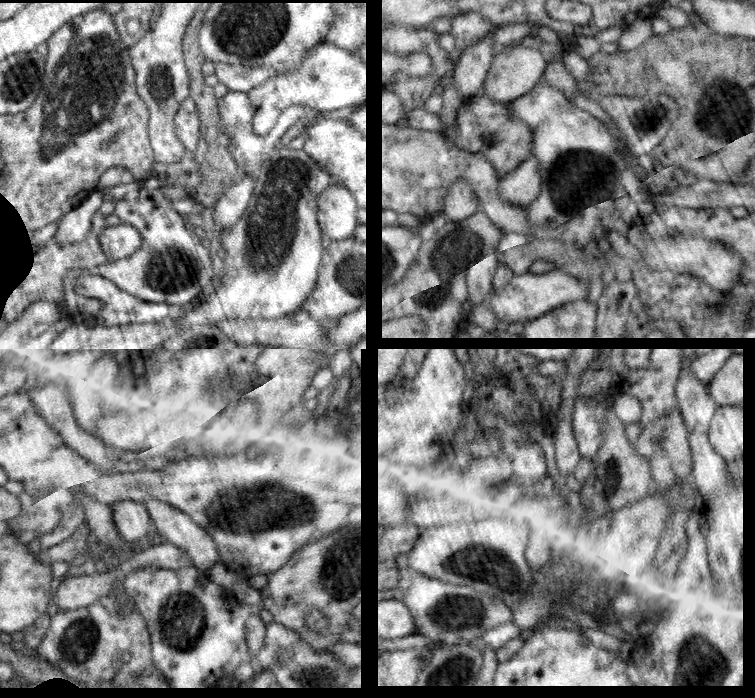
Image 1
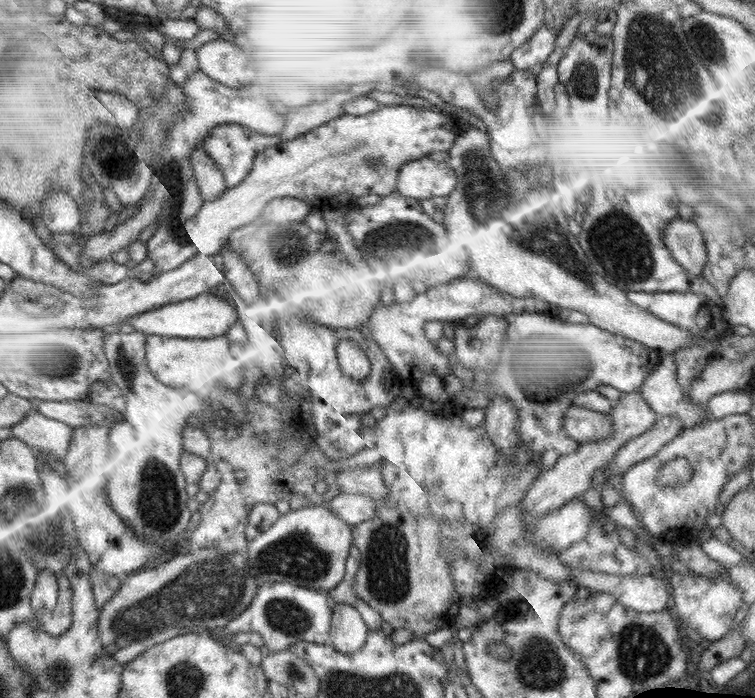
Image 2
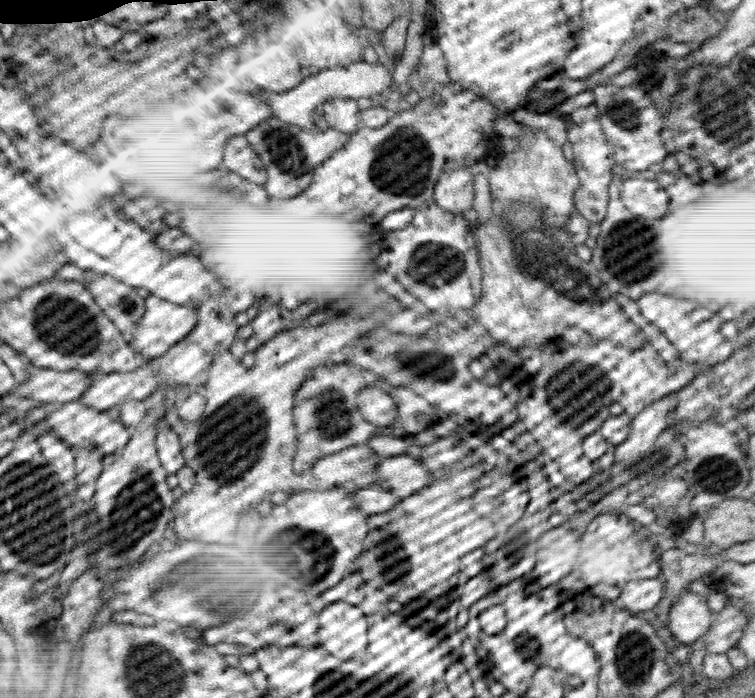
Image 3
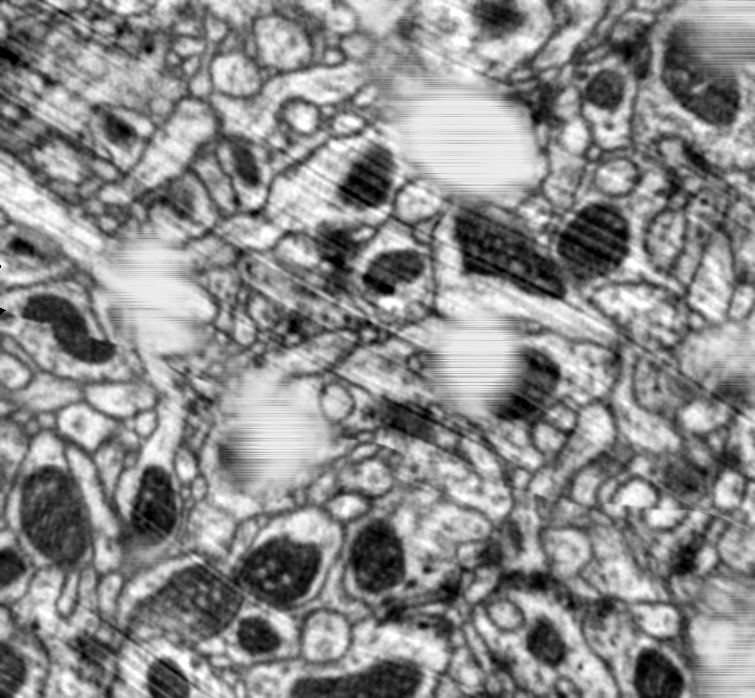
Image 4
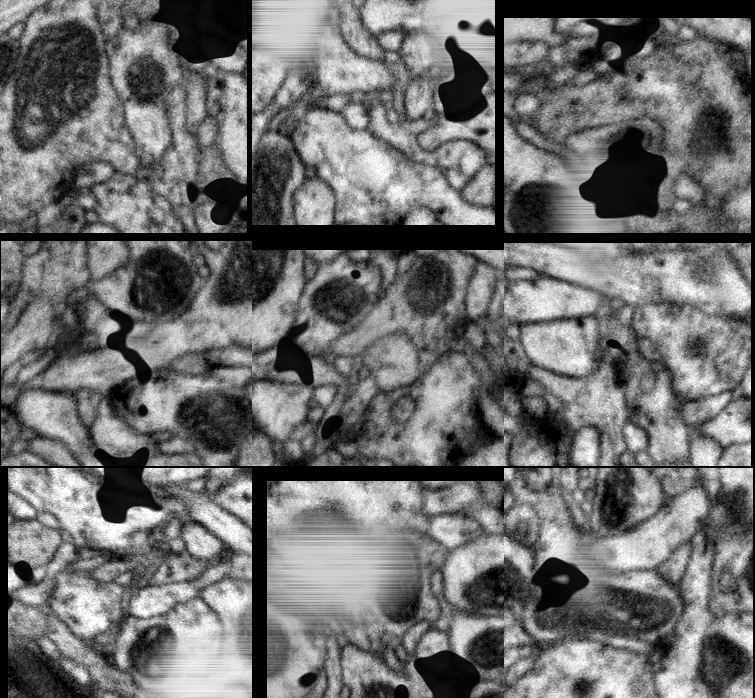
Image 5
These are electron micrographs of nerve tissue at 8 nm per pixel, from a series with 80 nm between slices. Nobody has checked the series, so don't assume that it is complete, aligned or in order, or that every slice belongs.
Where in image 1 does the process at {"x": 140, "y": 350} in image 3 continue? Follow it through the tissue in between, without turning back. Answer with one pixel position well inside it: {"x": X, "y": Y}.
{"x": 567, "y": 333}

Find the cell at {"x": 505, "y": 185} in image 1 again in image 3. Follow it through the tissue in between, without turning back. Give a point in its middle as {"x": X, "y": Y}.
{"x": 239, "y": 158}

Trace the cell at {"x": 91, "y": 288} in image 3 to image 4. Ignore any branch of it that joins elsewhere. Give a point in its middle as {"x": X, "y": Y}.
{"x": 148, "y": 498}

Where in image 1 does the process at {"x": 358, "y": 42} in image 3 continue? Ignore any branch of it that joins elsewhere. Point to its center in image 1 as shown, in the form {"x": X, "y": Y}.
{"x": 467, "y": 28}

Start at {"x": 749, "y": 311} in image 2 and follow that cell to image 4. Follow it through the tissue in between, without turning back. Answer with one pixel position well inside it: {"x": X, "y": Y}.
{"x": 713, "y": 288}

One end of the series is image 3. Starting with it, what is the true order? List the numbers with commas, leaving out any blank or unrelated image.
3, 4, 2, 5, 1

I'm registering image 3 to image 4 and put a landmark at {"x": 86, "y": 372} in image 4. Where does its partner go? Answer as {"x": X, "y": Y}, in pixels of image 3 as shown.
{"x": 68, "y": 366}

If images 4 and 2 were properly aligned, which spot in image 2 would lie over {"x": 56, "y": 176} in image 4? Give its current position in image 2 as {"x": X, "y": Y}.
{"x": 63, "y": 232}

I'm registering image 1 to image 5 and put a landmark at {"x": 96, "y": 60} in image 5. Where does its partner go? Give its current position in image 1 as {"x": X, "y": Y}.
{"x": 119, "y": 75}

